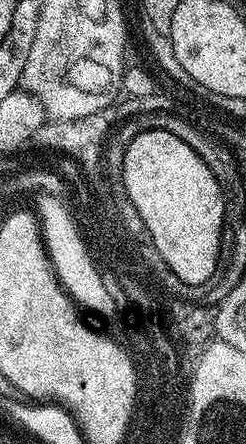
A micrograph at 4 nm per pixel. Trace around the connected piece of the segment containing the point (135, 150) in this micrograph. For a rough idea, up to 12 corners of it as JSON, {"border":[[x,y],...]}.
{"border":[[144,128],[121,168],[163,257],[205,283],[223,195],[201,155]]}

